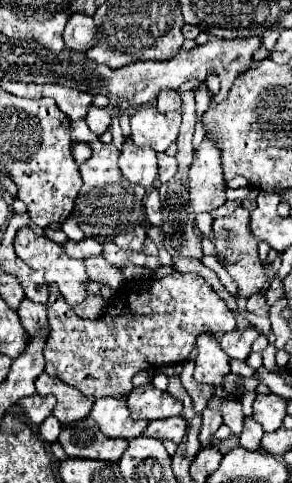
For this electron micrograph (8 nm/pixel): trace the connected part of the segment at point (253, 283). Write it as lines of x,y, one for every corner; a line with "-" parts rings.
237,207
229,217
219,217
213,221
211,241
217,253
223,257
229,275
238,285
239,291
235,295
237,301
245,301
247,297
260,291
266,282
263,263
259,261
258,242
257,239
253,239
253,233
249,231
249,219
251,219
251,213
243,207

